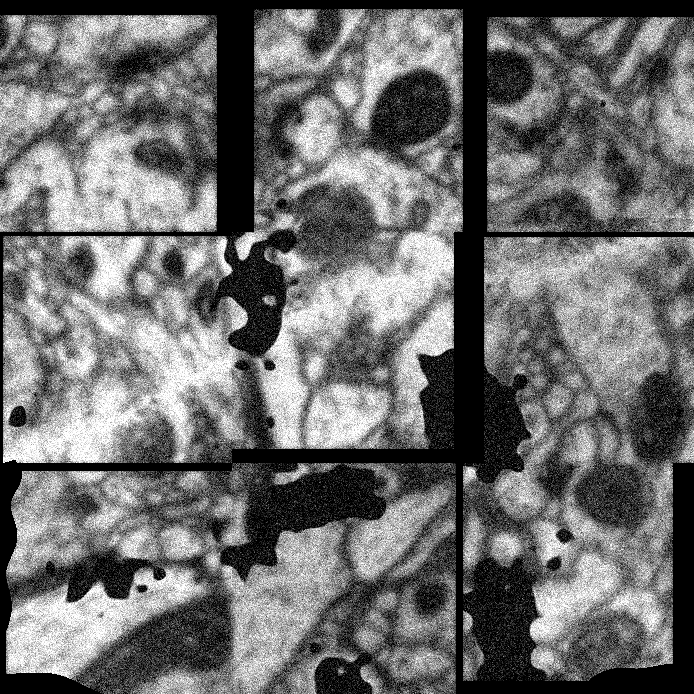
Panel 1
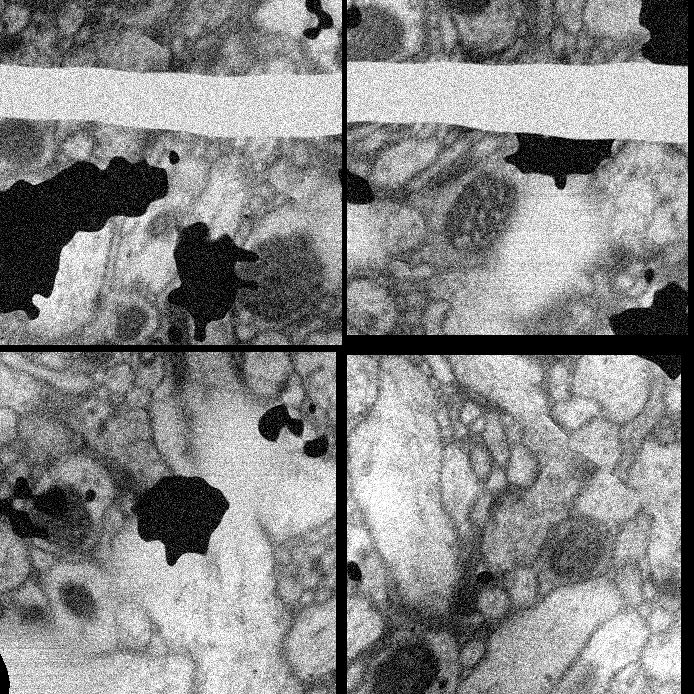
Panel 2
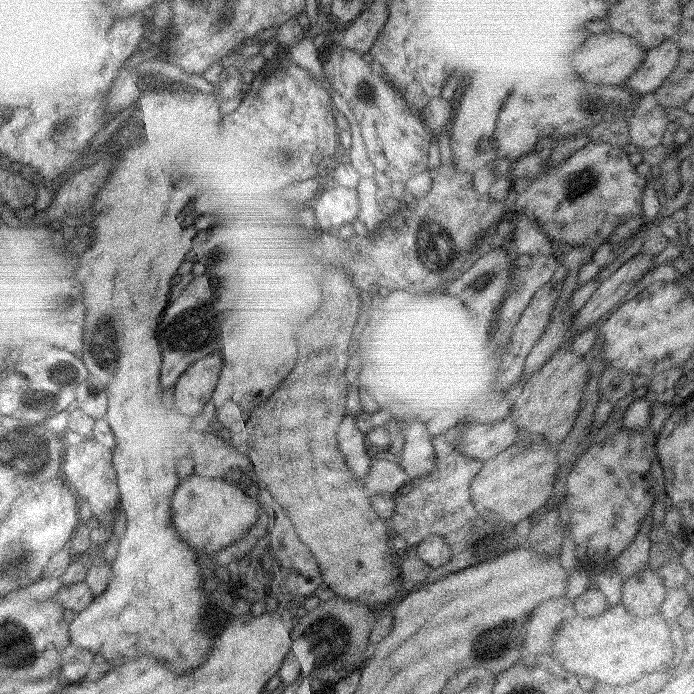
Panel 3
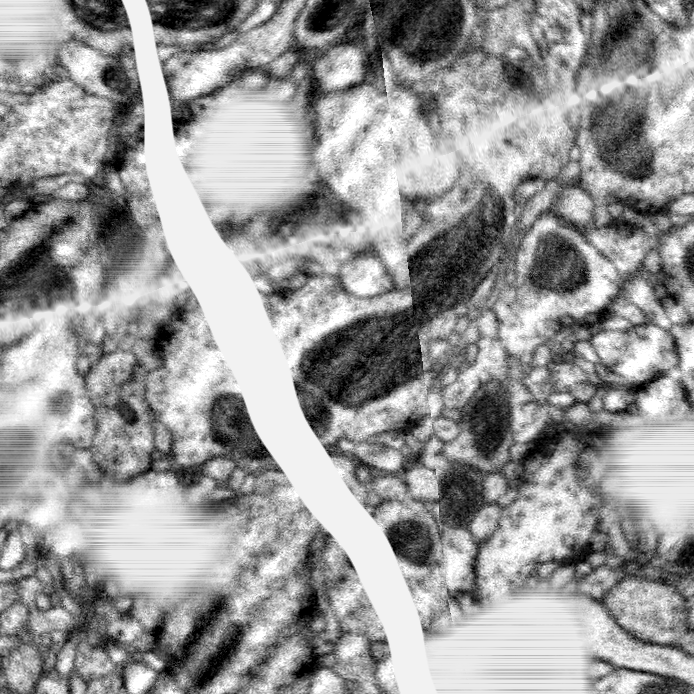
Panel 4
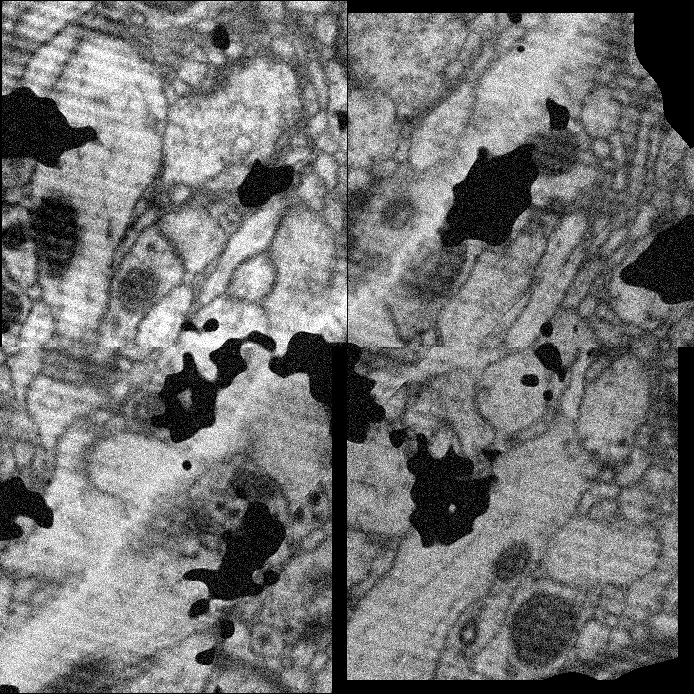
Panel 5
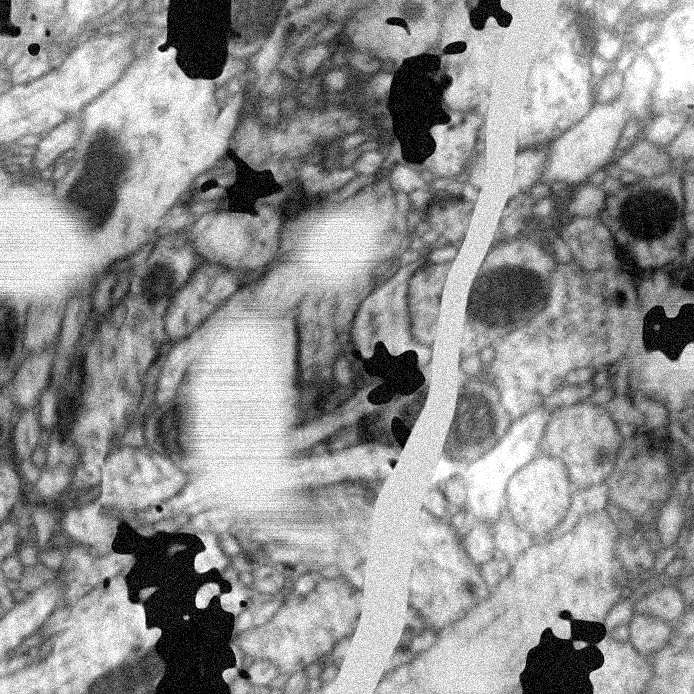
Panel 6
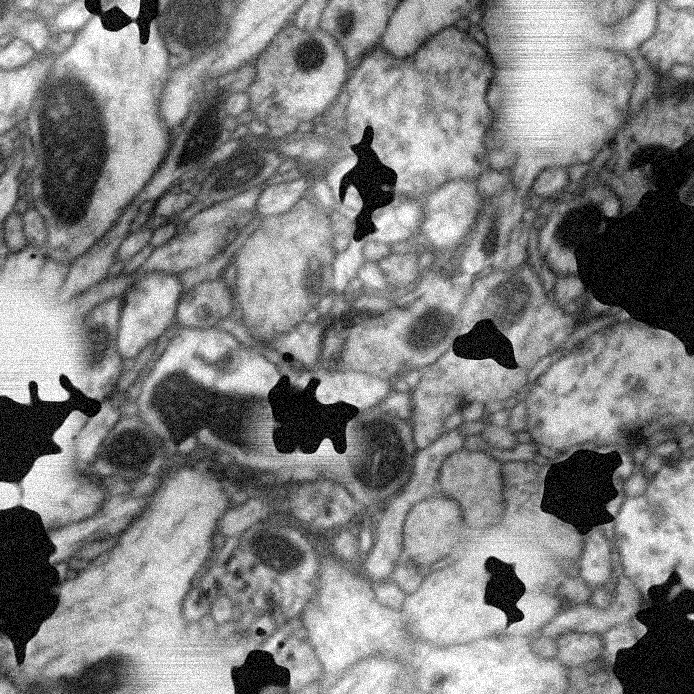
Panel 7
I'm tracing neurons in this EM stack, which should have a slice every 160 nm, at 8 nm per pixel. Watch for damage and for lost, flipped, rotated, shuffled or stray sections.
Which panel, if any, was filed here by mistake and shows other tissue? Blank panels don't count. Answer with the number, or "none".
4

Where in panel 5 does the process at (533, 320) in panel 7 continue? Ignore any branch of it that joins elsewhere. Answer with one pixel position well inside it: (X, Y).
(466, 326)

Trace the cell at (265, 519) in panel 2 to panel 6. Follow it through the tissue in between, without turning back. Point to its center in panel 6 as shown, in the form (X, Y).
(132, 479)

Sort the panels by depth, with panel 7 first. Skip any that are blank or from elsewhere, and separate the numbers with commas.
7, 6, 5, 3, 2, 1

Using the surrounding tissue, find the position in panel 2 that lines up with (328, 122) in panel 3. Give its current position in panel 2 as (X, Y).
(412, 17)

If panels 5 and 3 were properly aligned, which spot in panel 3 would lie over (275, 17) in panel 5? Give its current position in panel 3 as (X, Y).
(306, 32)

